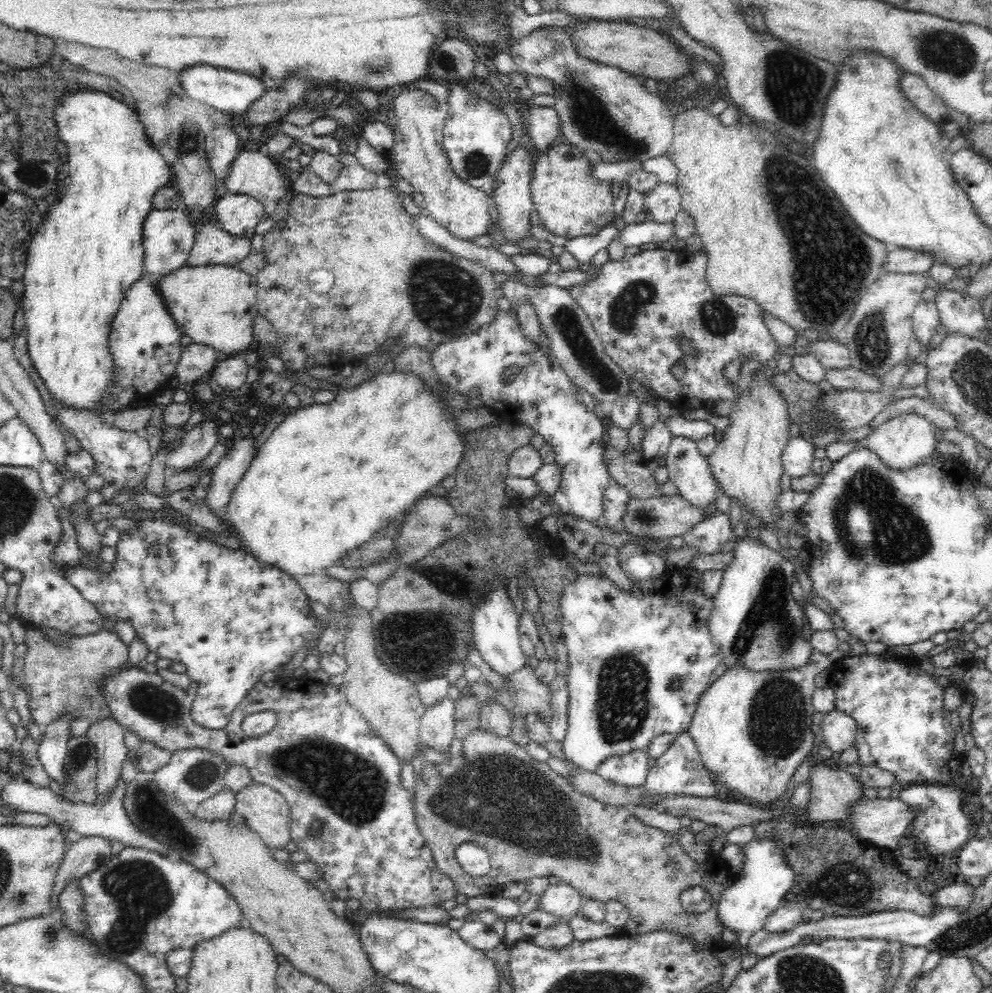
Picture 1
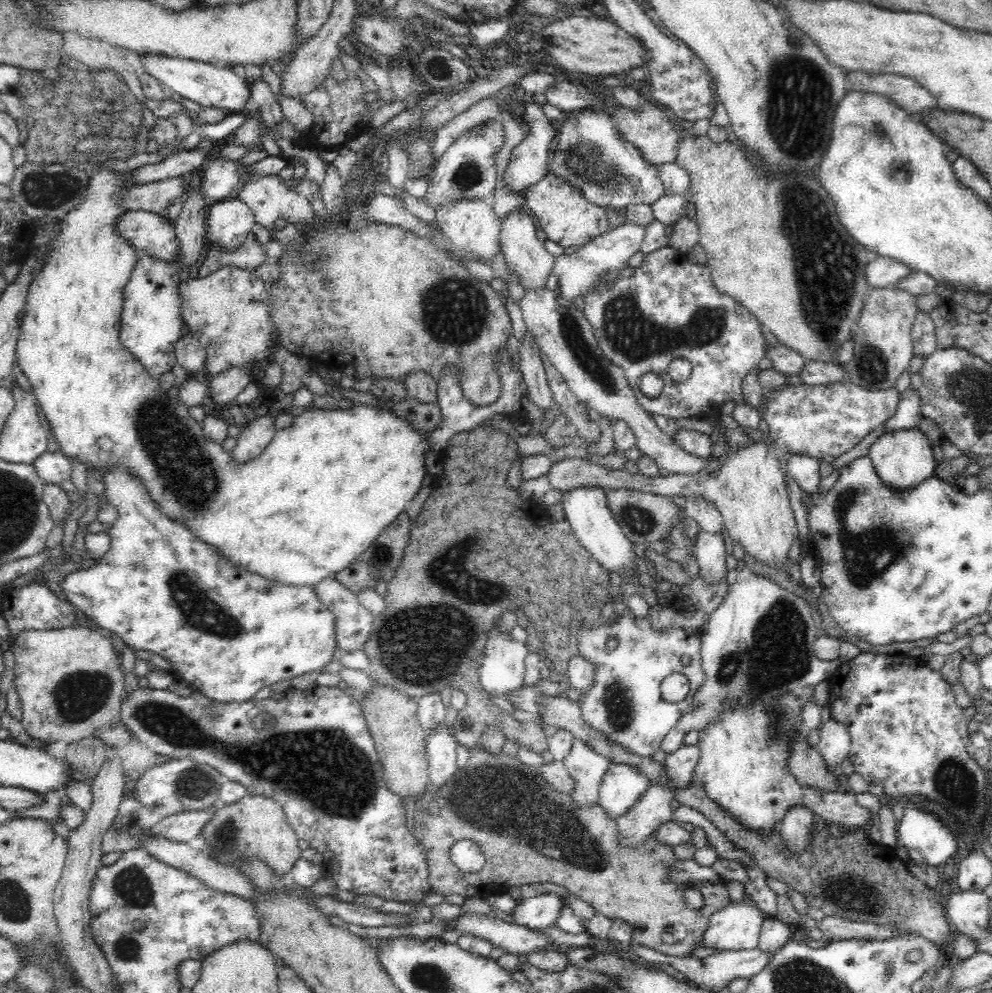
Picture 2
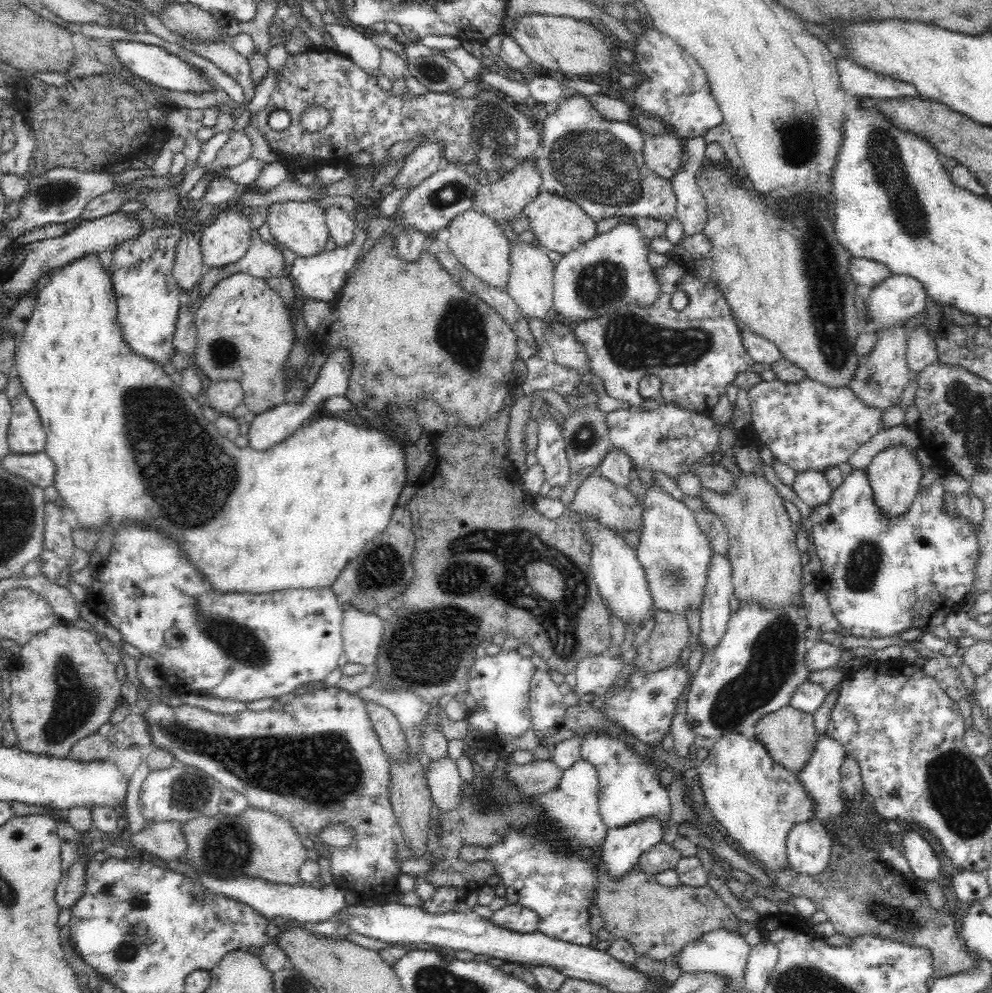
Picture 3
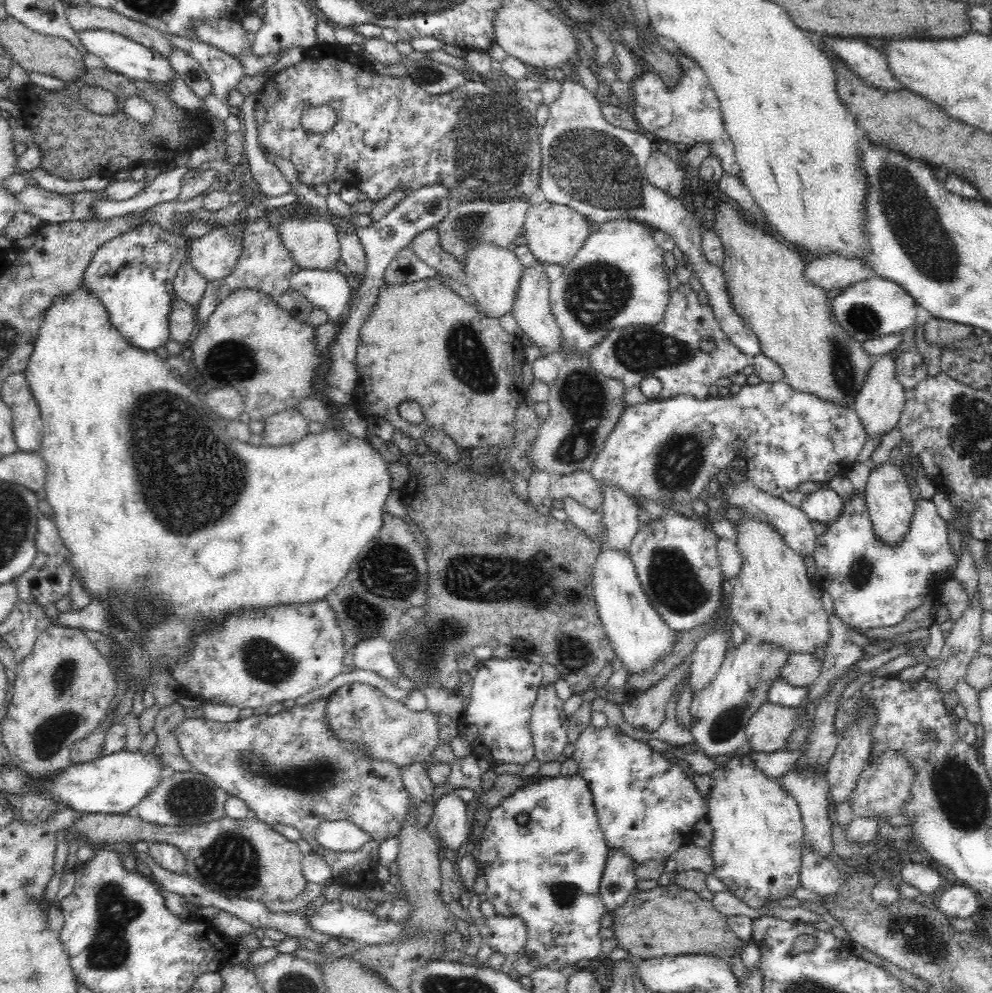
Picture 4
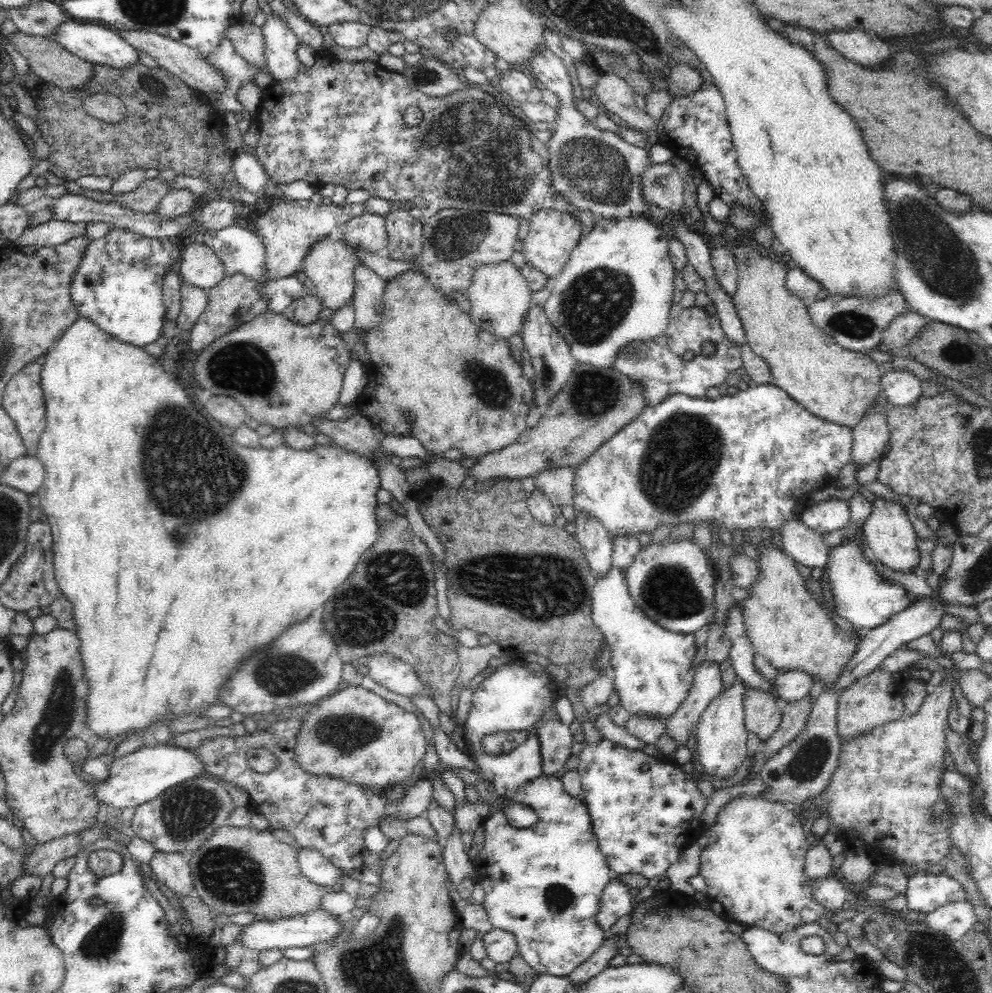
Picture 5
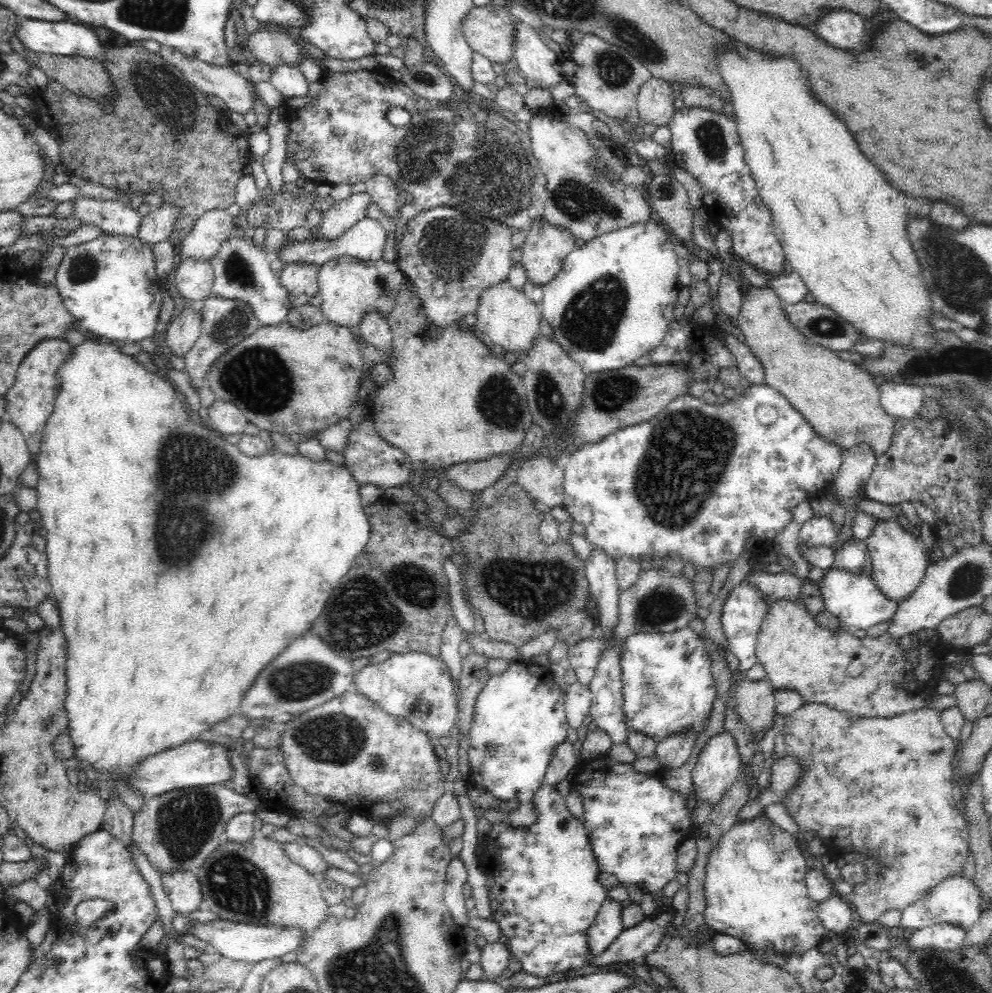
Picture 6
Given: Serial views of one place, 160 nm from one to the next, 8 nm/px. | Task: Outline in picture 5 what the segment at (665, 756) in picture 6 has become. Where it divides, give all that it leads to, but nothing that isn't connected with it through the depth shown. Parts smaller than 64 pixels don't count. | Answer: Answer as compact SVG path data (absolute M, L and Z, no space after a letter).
M706 660L697 666L689 695L678 708L678 712L664 724L664 734L676 743L676 748L688 742L710 701L722 691L718 664Z

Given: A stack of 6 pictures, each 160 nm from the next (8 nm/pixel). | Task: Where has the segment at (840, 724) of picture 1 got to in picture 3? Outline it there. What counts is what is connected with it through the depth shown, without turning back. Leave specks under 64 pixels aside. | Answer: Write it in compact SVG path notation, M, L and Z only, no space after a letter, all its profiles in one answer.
M828 735L817 736L816 746L812 756L806 760L804 768L800 772L794 772L798 781L802 783L804 791L810 795L812 801L812 818L824 826L831 818L838 816L842 812L844 801L840 798L840 771L839 768L844 760L846 752L838 741L828 737Z

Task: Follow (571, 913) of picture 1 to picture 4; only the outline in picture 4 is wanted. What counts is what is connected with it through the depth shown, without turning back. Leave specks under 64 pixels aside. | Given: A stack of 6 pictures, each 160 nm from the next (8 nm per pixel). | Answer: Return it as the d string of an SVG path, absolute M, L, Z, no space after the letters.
M495 916L477 926L482 935L483 945L492 949L494 954L504 958L521 954L527 942L526 924L518 918Z

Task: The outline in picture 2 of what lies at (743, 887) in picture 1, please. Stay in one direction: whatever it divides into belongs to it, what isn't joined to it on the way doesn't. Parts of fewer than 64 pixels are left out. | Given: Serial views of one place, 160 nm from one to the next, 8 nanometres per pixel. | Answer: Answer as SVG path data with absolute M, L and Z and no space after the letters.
M731 902L720 912L711 914L710 925L704 932L700 947L712 948L720 952L748 952L757 948L759 935L763 921L766 919L765 913L757 908L756 905L748 905L742 902Z

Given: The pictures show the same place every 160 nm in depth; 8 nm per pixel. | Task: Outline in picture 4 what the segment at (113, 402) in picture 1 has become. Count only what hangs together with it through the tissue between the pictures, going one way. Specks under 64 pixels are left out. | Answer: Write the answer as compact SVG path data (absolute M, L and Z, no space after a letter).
M142 222L134 229L101 244L90 260L83 274L81 286L102 303L108 313L110 324L133 344L134 348L154 351L158 346L164 346L170 339L168 314L170 314L170 300L175 297L173 280L180 265L187 260L188 244L189 240L182 235L166 232L160 225Z

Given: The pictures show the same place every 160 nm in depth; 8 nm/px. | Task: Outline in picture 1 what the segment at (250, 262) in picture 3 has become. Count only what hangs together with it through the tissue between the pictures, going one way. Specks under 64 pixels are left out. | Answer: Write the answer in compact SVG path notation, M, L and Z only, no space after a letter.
M220 225L200 226L188 257L191 267L226 265L236 267L251 252L251 240L228 235Z

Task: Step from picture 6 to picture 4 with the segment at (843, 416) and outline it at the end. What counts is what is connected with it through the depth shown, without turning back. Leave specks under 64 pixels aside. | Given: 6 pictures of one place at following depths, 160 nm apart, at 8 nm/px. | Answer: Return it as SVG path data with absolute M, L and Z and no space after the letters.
M716 197L713 203L716 220L714 232L719 236L725 250L721 269L725 276L726 288L734 310L756 335L760 352L782 369L784 381L794 391L810 393L834 405L852 407L865 383L874 358L865 351L863 345L842 331L842 327L830 311L831 299L826 297L826 291L806 283L802 272L809 259L802 258L802 253L796 247L785 246L765 229L756 228L756 225L752 225L732 202L724 202Z

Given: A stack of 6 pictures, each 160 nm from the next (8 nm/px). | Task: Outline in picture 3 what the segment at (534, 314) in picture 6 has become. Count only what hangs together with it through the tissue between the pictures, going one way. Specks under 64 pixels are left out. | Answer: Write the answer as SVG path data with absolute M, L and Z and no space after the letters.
M465 210L461 215L454 217L448 224L450 227L450 239L448 246L472 275L486 283L488 287L498 291L506 291L510 276L510 242L504 238L504 232L499 226L484 213Z

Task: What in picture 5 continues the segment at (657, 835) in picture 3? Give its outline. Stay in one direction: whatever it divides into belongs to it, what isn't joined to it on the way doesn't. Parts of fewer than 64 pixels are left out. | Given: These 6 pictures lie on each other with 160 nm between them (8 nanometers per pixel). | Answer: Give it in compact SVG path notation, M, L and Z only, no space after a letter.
M610 879L603 890L595 922L607 935L622 916L633 911L634 901L628 890L626 883L618 879Z

